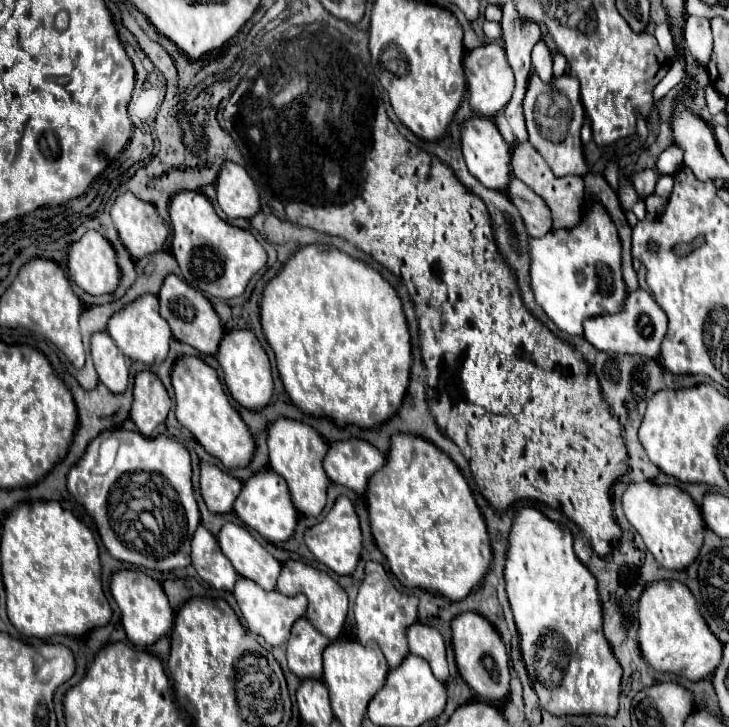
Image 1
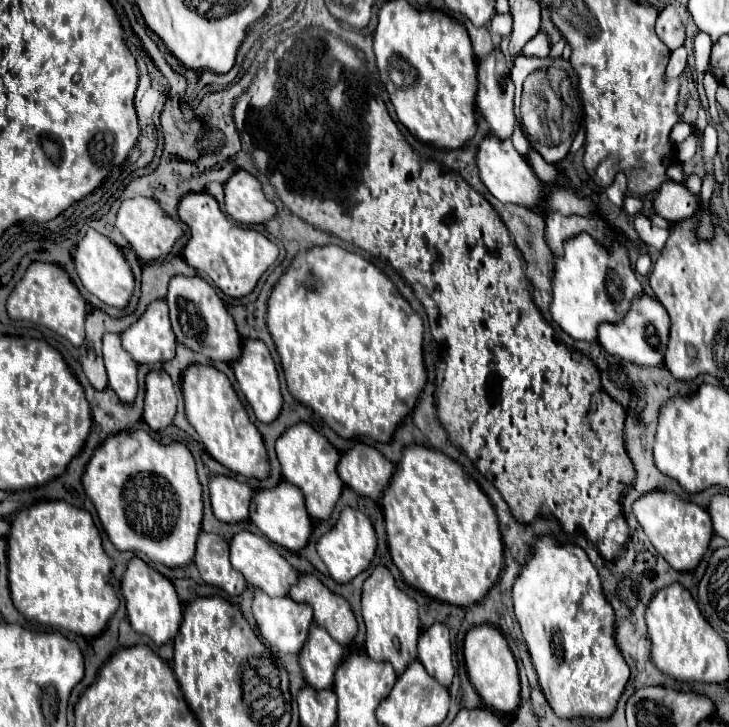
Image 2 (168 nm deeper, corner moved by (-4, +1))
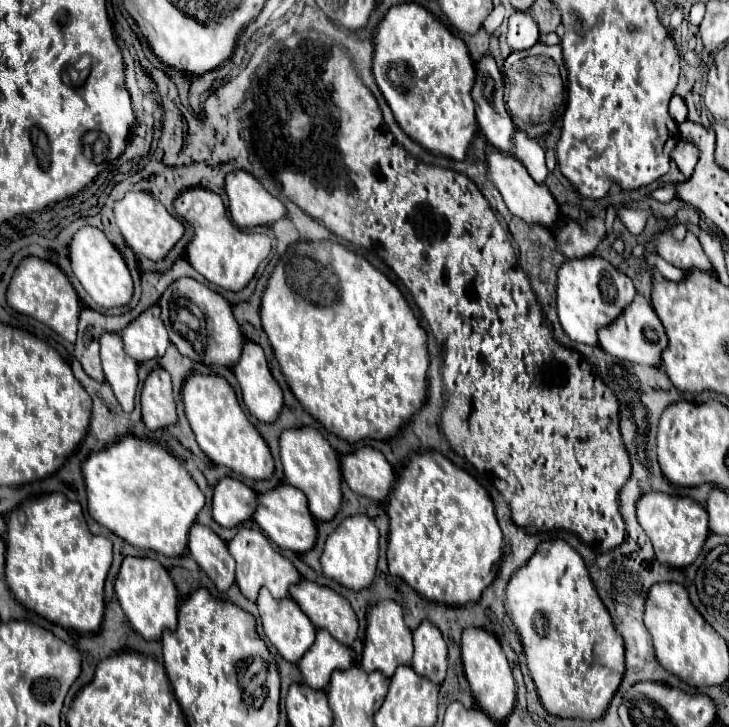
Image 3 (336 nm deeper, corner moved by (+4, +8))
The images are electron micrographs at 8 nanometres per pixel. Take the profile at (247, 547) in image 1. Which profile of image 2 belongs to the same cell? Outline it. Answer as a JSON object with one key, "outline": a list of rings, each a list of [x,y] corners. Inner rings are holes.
{"outline":[[[239,531],[231,539],[229,545],[231,545],[231,565],[237,571],[243,573],[243,577],[249,585],[263,589],[265,593],[269,593],[273,597],[283,597],[283,595],[289,593],[289,587],[297,583],[299,573],[279,555],[279,551],[263,535],[255,535],[255,533],[249,533],[249,531]]]}

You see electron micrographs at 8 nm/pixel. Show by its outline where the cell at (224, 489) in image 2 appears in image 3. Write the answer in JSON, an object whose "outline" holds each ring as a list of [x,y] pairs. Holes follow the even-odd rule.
{"outline":[[[221,478],[213,494],[213,520],[225,528],[233,528],[253,516],[257,494],[241,480]]]}

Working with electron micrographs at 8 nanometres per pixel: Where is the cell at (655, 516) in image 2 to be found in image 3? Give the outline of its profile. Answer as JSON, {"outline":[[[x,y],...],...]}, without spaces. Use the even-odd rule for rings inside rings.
{"outline":[[[649,492],[637,502],[637,520],[645,534],[651,538],[655,556],[673,568],[685,568],[693,564],[709,536],[707,510],[687,496],[667,496],[661,492]]]}

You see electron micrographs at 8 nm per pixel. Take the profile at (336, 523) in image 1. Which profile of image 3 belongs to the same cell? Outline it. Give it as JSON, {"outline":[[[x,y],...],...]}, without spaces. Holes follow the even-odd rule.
{"outline":[[[363,514],[345,518],[341,526],[327,538],[321,564],[323,564],[323,574],[327,578],[333,578],[341,586],[349,590],[363,590],[373,584],[375,570],[377,570],[377,554],[379,554],[379,530],[377,526]]]}

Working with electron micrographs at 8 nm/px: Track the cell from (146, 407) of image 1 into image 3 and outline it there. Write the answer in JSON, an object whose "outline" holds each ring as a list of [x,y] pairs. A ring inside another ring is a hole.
{"outline":[[[155,368],[141,390],[143,422],[153,432],[177,424],[177,408],[171,386],[171,376],[163,368]]]}

